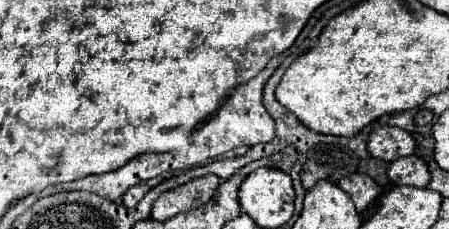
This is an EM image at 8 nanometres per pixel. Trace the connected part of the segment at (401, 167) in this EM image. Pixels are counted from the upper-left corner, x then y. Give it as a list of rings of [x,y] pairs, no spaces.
[[[409,155],[401,157],[391,163],[389,167],[389,179],[395,185],[413,185],[413,187],[427,187],[431,173],[421,157]]]

